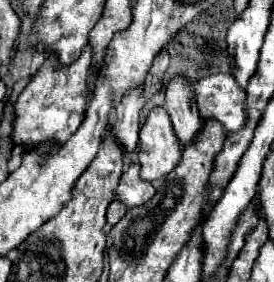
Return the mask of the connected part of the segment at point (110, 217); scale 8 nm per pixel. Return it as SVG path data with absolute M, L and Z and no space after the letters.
M113 200L109 204L109 208L107 208L107 224L109 226L115 226L125 216L125 212L127 212L127 206L121 204L119 200Z

